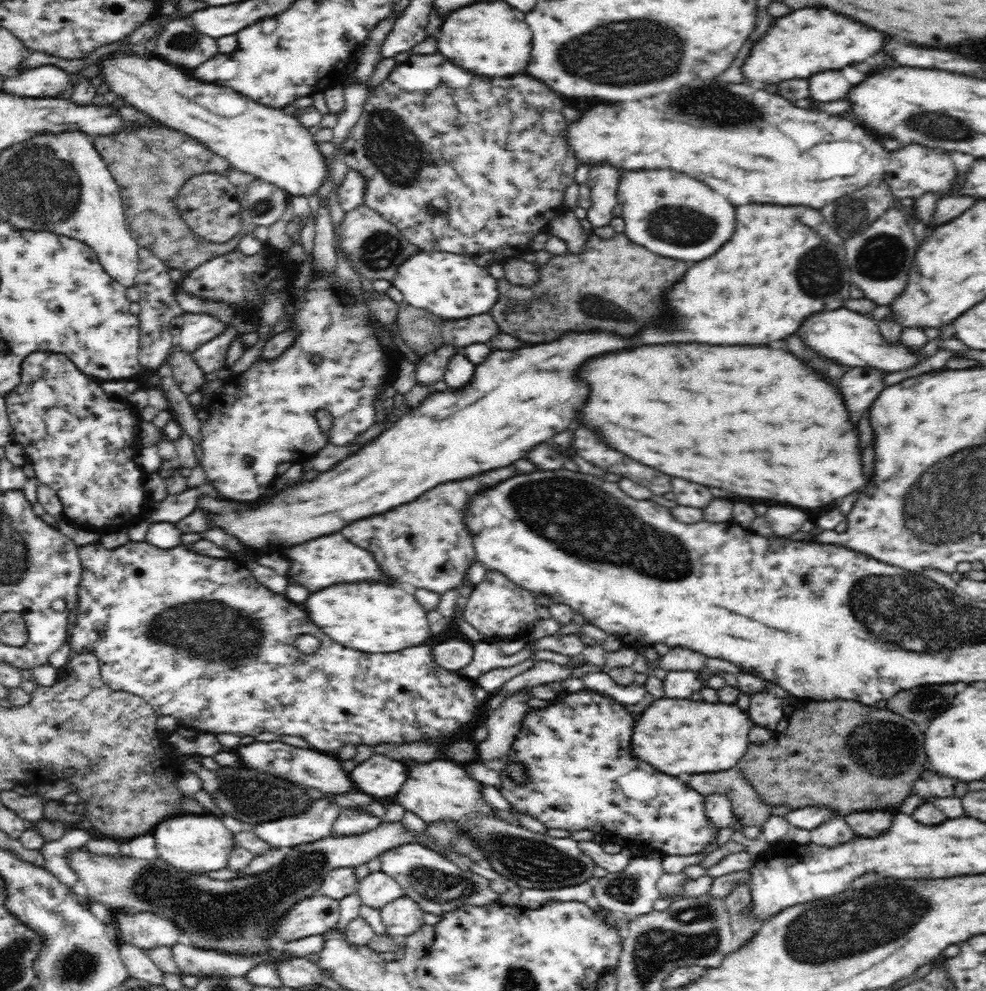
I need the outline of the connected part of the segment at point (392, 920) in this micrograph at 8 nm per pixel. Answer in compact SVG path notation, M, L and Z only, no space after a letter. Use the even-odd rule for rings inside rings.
M402 896L380 909L385 934L399 940L406 940L423 924L423 910L420 905L408 896Z

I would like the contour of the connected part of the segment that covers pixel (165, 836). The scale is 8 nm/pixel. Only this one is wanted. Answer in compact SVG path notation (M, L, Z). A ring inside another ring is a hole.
M211 813L167 817L154 827L154 840L160 859L186 873L202 874L210 870L222 870L230 852L234 850L234 836Z

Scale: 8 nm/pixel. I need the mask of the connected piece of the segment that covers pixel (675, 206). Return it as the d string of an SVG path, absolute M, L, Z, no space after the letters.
M621 170L617 201L622 204L623 234L634 244L654 254L700 262L716 254L734 234L734 206L718 192L686 172L662 170Z

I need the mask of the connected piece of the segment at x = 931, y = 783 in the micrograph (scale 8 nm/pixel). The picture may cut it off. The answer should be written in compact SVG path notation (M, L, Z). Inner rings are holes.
M925 770L914 782L911 792L922 795L925 801L930 797L955 796L962 799L970 793L970 783L940 774L936 770Z

